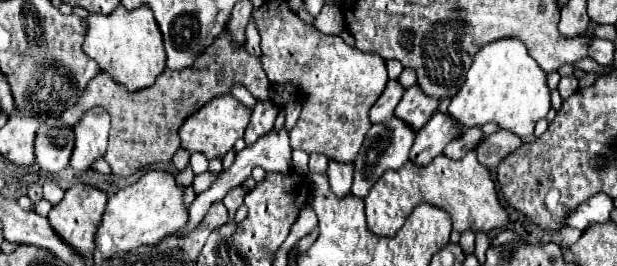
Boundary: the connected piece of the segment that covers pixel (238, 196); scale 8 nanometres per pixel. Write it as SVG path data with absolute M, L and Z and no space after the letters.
M237 186L235 190L229 190L227 196L223 198L223 204L227 206L227 210L229 210L231 216L233 216L235 210L243 204L243 196L245 196L245 188L243 188L243 186Z

